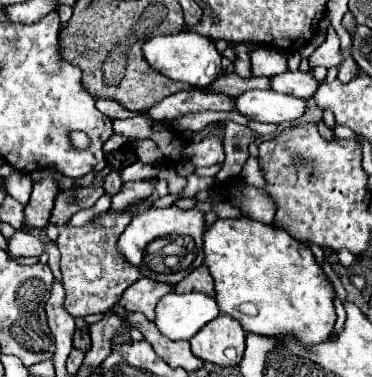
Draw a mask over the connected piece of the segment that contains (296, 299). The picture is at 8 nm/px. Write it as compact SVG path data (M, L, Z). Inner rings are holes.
M219 218L215 220L203 234L203 252L205 266L215 278L215 300L223 314L237 318L245 332L265 334L265 336L285 336L293 334L303 344L313 346L323 342L333 332L335 324L335 308L333 308L333 286L323 274L321 266L315 262L313 252L307 246L301 246L293 236L285 230L273 228L269 224L251 220L251 218Z

